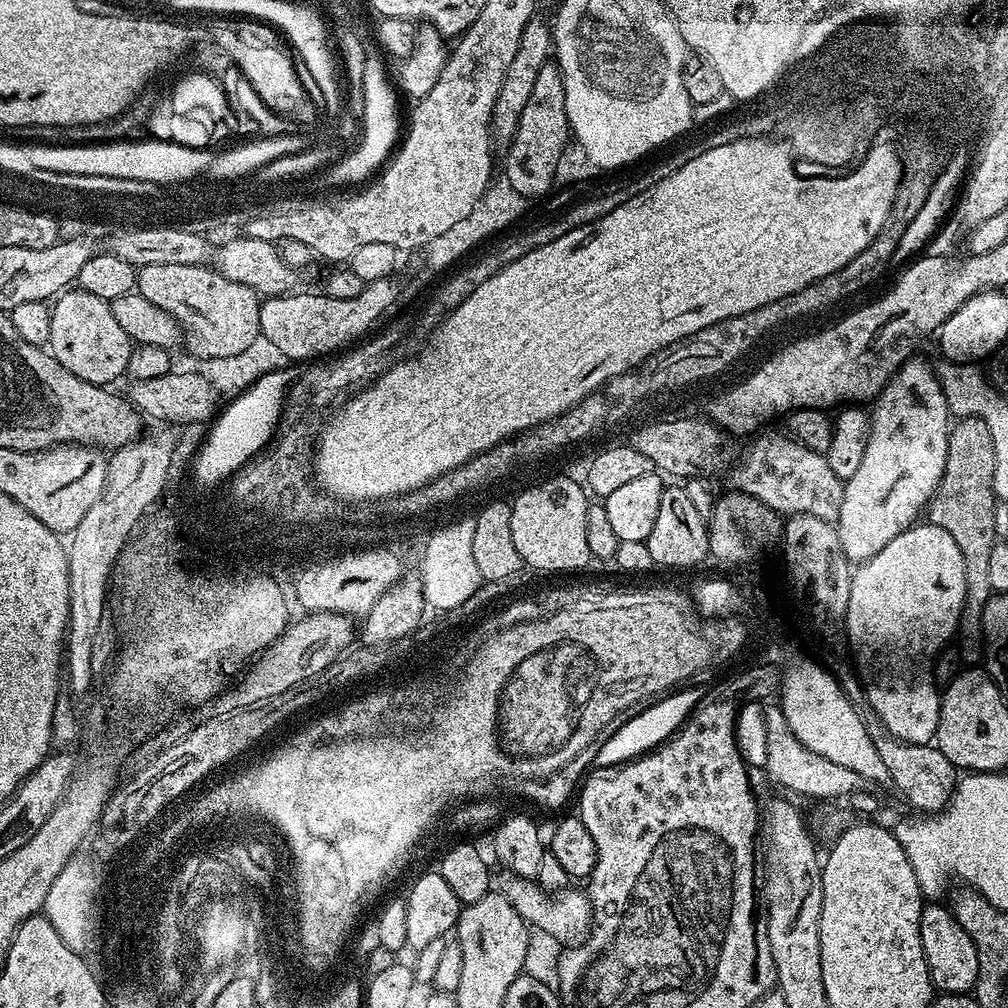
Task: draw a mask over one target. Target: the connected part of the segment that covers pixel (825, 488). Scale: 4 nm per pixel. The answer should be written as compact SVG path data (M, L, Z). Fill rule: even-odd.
M791 435L764 436L748 448L744 464L731 469L732 484L737 493L752 496L767 508L785 517L810 514L833 522L839 521L844 481L830 470L830 462L823 452L815 452Z

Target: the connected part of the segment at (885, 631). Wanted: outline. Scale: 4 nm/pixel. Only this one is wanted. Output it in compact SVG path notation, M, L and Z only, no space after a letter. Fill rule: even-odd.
M913 524L898 534L894 542L886 542L874 558L863 561L853 571L846 636L854 656L856 652L855 663L858 668L860 663L862 676L864 671L866 695L872 711L889 735L905 740L907 744L932 744L935 741L941 693L930 662L940 655L947 645L944 643L957 635L965 598L966 566L962 562L962 550L958 550L958 542L937 524Z

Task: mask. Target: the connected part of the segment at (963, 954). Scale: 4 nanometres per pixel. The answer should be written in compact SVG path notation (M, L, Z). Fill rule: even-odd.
M940 902L925 903L920 915L920 945L926 958L928 973L933 989L937 993L963 996L971 993L978 982L978 950L966 934L966 930L956 921L951 907Z

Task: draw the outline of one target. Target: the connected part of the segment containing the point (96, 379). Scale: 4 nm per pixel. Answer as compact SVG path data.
M79 286L65 290L55 297L51 305L50 338L47 347L52 357L70 374L82 378L91 384L111 385L127 373L130 354L134 347L132 339L118 326L118 318L114 318L109 301L98 298L98 294L90 294Z

